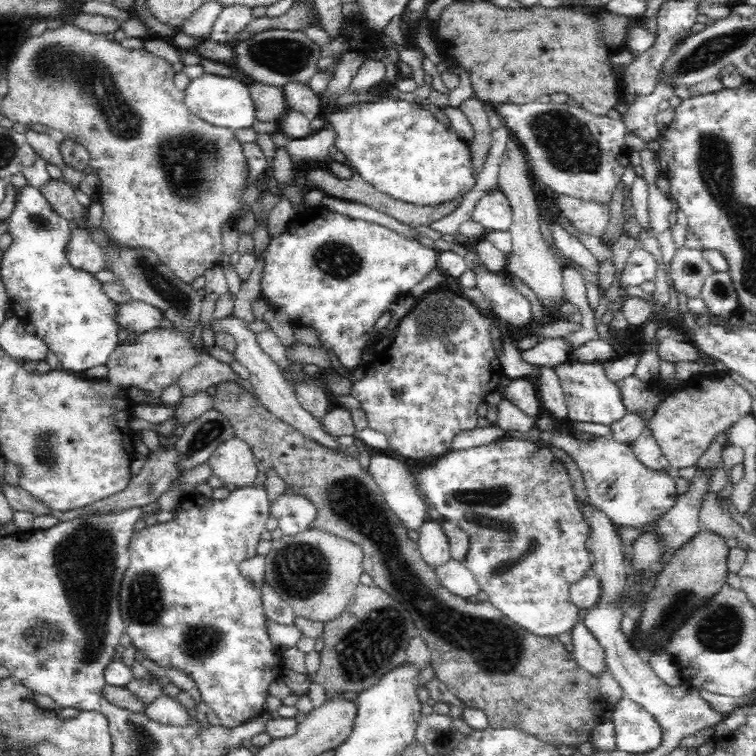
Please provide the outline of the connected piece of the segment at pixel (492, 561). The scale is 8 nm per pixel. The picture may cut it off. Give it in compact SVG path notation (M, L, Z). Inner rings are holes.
M503 436L476 448L448 451L434 464L410 470L410 476L423 502L434 504L440 516L468 534L464 565L500 612L534 636L557 637L571 632L579 620L580 608L572 602L569 590L574 582L591 572L593 561L587 547L590 529L578 509L566 468L549 445Z

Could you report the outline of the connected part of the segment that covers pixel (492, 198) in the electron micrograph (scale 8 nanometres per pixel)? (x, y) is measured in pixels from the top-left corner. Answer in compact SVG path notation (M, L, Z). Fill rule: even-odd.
M498 188L493 193L481 197L475 205L471 219L488 230L508 233L512 211L506 195Z

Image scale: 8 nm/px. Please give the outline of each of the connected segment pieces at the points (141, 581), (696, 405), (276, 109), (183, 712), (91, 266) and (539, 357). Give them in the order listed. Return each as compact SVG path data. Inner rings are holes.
M251 486L237 488L225 500L215 500L212 497L204 498L196 492L183 494L180 502L172 511L172 520L146 526L140 532L134 532L134 536L130 536L128 546L130 564L120 584L119 607L125 626L124 632L128 634L136 650L140 650L144 658L158 664L158 666L162 666L162 668L174 668L189 676L198 692L200 692L203 702L217 714L221 725L229 729L240 726L263 712L262 704L264 704L264 700L269 695L268 688L270 688L272 682L280 680L284 670L281 655L282 649L278 648L271 641L270 635L268 635L267 616L263 611L261 603L260 584L246 580L239 569L243 560L248 560L258 555L258 542L260 542L262 532L266 530L266 521L271 516L270 505L271 503L268 501L266 490L264 490L263 486L258 488Z
M696 374L684 382L682 390L669 393L662 405L658 406L658 412L650 420L650 431L675 472L680 468L694 466L716 434L728 431L751 410L751 406L752 396L729 375Z
M251 82L248 88L254 103L254 120L278 124L288 110L281 87Z
M160 695L152 704L149 704L143 714L146 714L152 721L162 723L162 725L182 726L195 720L178 699L163 695Z
M76 221L69 223L71 237L66 247L66 256L70 264L78 270L94 274L106 268L102 249L88 235L86 228L76 224Z
M544 338L535 346L521 352L522 359L532 366L554 368L570 360L574 347L562 338Z

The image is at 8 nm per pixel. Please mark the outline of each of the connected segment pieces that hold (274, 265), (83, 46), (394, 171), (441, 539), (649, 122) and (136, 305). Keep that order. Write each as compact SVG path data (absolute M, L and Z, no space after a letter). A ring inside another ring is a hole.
M321 204L312 208L308 208L303 213L298 212L288 228L279 236L270 240L269 246L265 253L265 265L263 267L261 279L261 294L271 307L274 307L294 322L297 326L310 326L316 330L316 334L320 343L320 348L324 351L330 352L336 356L343 368L348 370L360 368L363 366L363 354L365 353L364 347L370 340L370 334L374 332L374 325L378 322L378 318L389 310L389 306L398 298L405 296L430 273L430 270L436 266L436 254L432 248L422 246L420 241L410 242L402 236L398 236L394 230L388 230L380 224L372 224L372 221L365 221L362 219L351 218L348 215L340 214L330 211Z
M66 23L58 29L46 29L42 34L28 36L28 40L18 49L14 60L7 66L7 81L9 91L2 101L1 114L3 118L10 118L18 124L44 124L48 129L59 130L66 139L74 139L78 144L85 146L90 152L90 164L96 169L100 185L96 188L96 194L103 206L104 218L101 227L107 232L111 240L123 246L143 246L149 248L160 257L163 262L180 280L188 283L202 276L205 270L210 270L219 264L220 255L223 253L222 228L233 226L237 220L243 218L246 213L254 211L254 207L248 206L242 199L244 190L248 184L248 161L244 155L243 143L236 139L235 131L226 127L214 126L195 114L191 114L184 104L184 93L180 92L174 84L174 71L171 64L164 58L154 55L145 48L128 50L116 41L106 39L105 35L94 34L82 30L72 23Z
M386 83L372 84L365 93L376 97L373 101L330 106L322 108L321 117L324 127L334 131L334 144L338 153L346 157L346 164L353 167L367 184L376 190L399 201L416 206L438 206L455 201L464 196L476 182L476 172L472 163L472 151L469 143L462 140L450 126L440 123L436 116L415 103L396 98L388 90Z
M428 519L418 530L416 543L421 560L434 569L451 560L448 537L442 531L440 523Z
M657 83L652 94L635 95L635 100L630 104L623 119L627 132L640 136L646 143L654 138L659 138L661 132L656 127L654 117L659 112L659 104L664 100L669 100L674 92L673 86Z
M132 299L130 302L119 306L117 312L117 323L129 332L140 334L158 328L164 320L164 314L155 306Z

